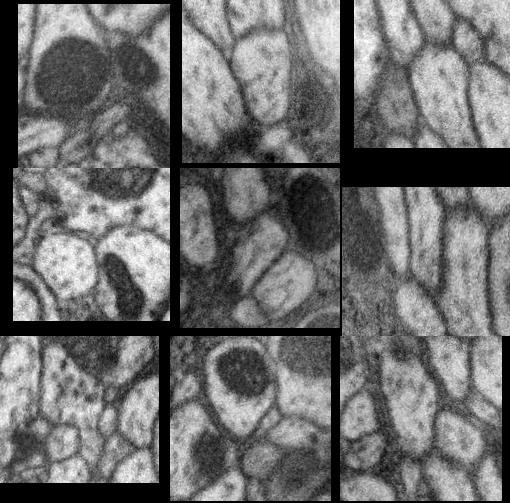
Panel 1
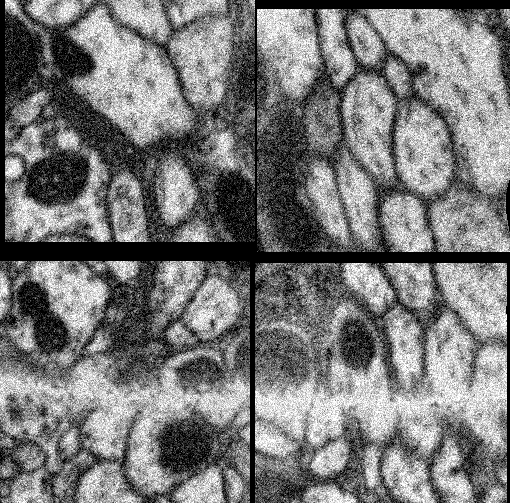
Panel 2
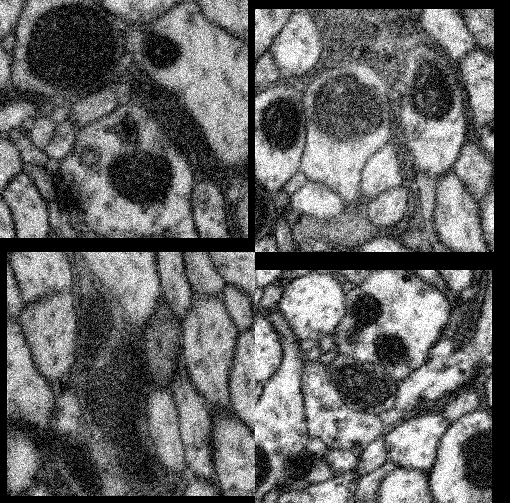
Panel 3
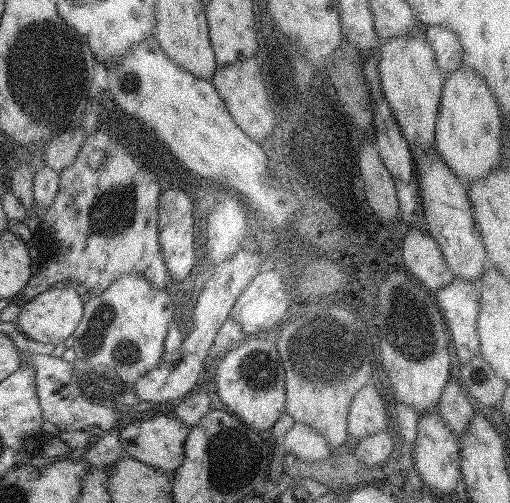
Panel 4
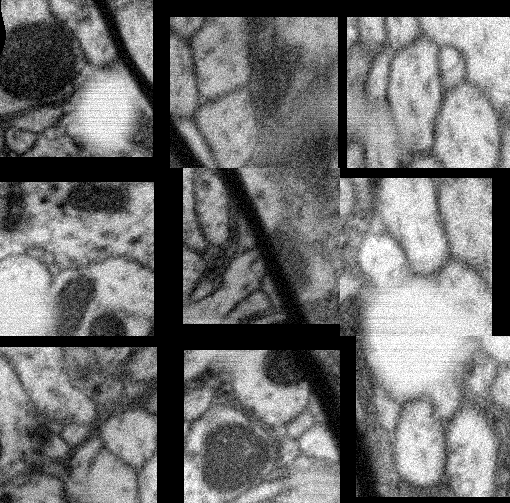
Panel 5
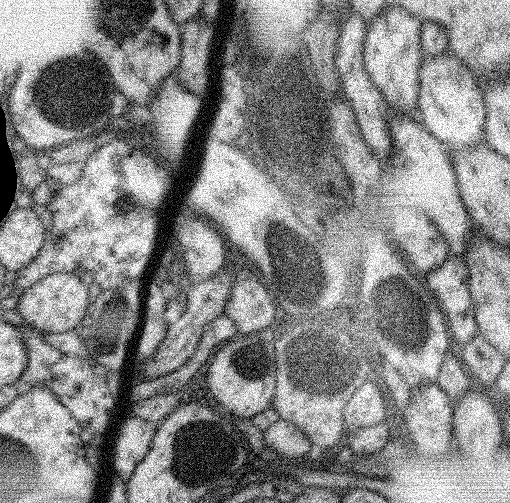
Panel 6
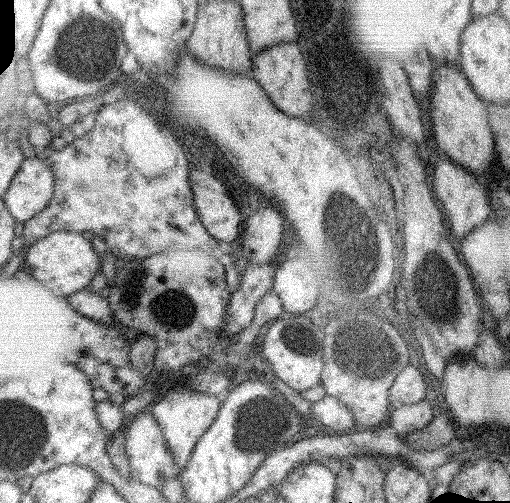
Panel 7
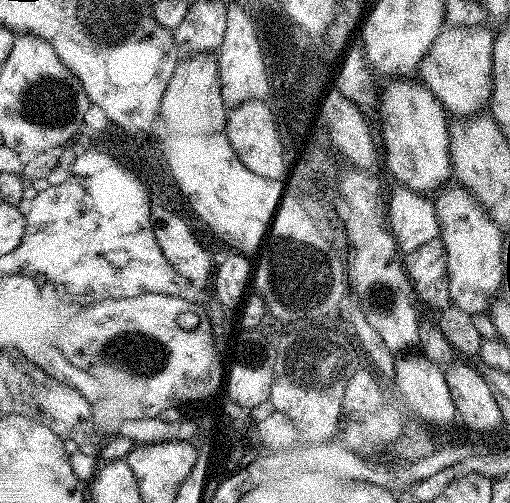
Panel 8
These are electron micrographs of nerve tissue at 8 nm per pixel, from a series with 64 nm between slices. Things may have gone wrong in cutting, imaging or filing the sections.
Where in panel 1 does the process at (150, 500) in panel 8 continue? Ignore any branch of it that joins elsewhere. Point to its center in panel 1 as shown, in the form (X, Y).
(135, 416)

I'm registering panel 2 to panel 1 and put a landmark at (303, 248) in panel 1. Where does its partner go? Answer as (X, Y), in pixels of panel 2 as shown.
(227, 270)

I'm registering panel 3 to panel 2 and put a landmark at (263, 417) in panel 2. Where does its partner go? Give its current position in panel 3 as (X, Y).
(316, 177)

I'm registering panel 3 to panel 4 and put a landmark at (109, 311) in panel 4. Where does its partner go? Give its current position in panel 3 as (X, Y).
(374, 307)

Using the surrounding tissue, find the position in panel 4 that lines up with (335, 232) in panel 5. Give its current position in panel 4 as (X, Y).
(356, 242)

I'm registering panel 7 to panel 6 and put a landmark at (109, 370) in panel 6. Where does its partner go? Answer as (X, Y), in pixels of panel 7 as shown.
(130, 328)

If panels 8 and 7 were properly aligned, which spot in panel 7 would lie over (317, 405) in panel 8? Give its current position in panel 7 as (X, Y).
(368, 395)

